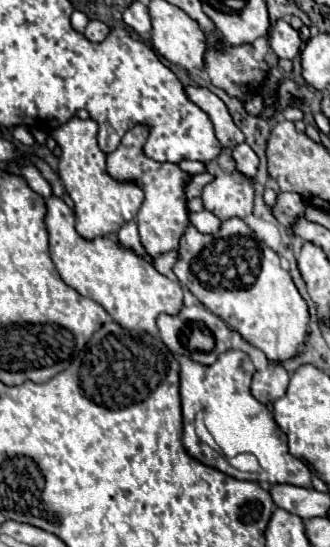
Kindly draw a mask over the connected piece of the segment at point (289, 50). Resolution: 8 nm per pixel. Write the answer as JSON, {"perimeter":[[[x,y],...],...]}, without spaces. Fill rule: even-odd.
{"perimeter":[[[276,20],[270,30],[270,46],[278,58],[294,58],[300,50],[300,34],[286,20]]]}

